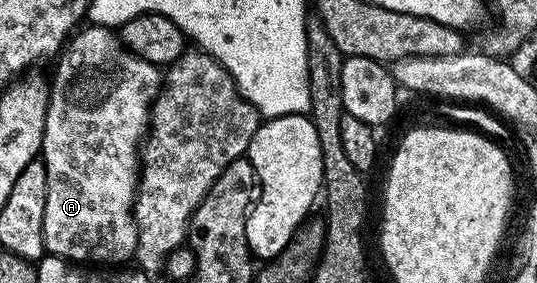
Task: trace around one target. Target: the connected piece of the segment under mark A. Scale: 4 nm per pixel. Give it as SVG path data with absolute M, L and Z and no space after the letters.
M86 25L78 29L68 39L67 49L56 59L57 71L49 82L49 107L43 132L43 144L40 157L45 159L47 168L47 208L43 208L43 240L45 249L54 258L63 258L74 264L101 264L97 262L113 262L109 264L125 264L137 253L137 225L133 219L133 200L137 193L139 177L139 147L149 128L149 111L153 101L157 99L163 85L162 71L153 62L143 60L132 54L125 47L120 37L108 26Z

